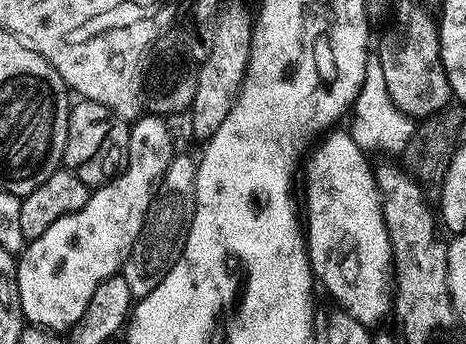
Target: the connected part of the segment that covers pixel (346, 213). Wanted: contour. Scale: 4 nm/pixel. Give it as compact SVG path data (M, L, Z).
M338 132L321 138L322 146L315 151L314 162L310 165L306 205L304 201L310 267L321 288L323 285L334 296L341 312L362 325L374 327L377 321L389 318L392 313L392 243L382 214L378 178L372 165L370 169L371 158L350 138L349 132Z

